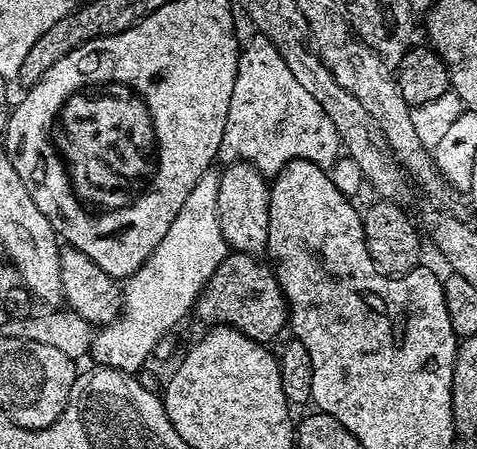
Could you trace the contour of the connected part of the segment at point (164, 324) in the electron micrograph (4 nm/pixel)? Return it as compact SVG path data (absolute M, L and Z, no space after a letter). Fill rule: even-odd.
M212 169L206 171L201 177L201 181L197 181L197 185L193 185L193 193L189 193L189 197L185 200L185 205L181 205L181 213L177 213L177 217L173 217L173 225L169 225L169 233L165 233L165 237L161 237L161 241L157 245L157 249L153 249L151 256L144 261L144 263L135 270L134 275L130 279L126 280L125 286L122 288L123 293L123 309L122 314L114 323L104 326L101 330L98 330L91 340L91 349L89 352L90 358L95 358L94 362L101 367L112 367L118 371L126 371L128 373L139 373L139 370L147 363L147 358L155 351L155 346L182 321L186 315L192 314L193 308L199 295L203 291L203 286L209 281L209 277L213 277L213 273L217 269L217 265L221 265L221 261L229 254L229 248L225 237L221 233L221 225L217 221L217 189L219 188L219 176L218 170Z

